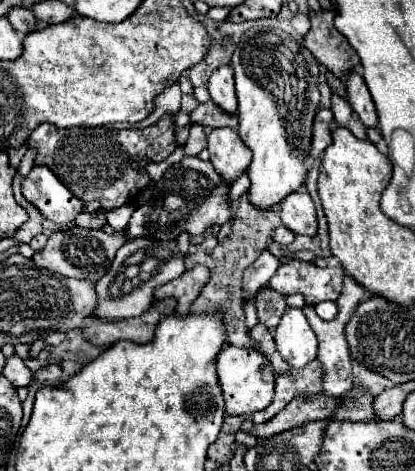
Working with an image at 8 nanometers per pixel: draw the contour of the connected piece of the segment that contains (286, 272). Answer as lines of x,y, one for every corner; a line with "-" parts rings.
290,261
276,269
268,285
282,295
300,291
308,305
316,305
322,301
336,301
342,291
342,279
344,271
340,267
320,269
304,261

